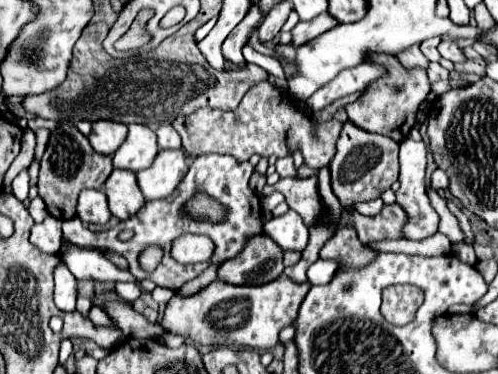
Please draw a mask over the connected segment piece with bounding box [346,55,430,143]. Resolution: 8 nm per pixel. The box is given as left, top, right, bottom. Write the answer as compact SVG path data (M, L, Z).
M374 55L372 61L384 63L388 67L388 75L384 75L384 79L370 83L366 87L366 93L356 103L346 105L348 121L368 133L386 135L400 143L406 139L406 135L410 133L410 129L416 123L416 111L418 111L420 103L426 99L426 95L430 93L430 81L428 81L424 69L408 71L392 55Z

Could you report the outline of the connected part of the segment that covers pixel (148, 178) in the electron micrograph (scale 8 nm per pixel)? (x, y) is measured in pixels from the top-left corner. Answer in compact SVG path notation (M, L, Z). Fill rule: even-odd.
M160 149L154 163L144 171L136 173L138 187L144 193L144 199L160 199L170 195L182 175L188 171L186 153L182 149Z

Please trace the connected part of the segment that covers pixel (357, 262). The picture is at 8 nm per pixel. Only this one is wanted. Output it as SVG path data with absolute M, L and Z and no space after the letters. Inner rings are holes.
M348 225L340 227L318 255L320 259L340 259L340 267L362 267L376 257L376 251L364 247L352 225Z

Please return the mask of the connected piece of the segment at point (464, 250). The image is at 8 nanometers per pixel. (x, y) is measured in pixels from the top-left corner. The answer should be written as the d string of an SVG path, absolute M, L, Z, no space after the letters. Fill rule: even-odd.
M454 245L454 247L452 247L452 253L460 255L460 259L462 259L464 263L468 263L468 265L472 265L472 263L478 261L476 255L474 255L474 249L472 249L470 245Z

